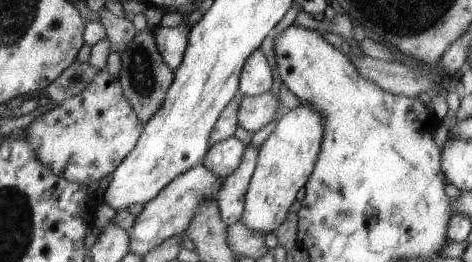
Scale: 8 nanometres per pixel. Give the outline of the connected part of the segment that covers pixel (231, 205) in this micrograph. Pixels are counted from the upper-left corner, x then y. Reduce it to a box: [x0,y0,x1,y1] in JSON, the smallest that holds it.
[215,143,258,224]

